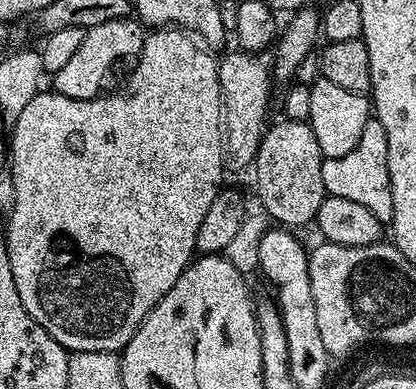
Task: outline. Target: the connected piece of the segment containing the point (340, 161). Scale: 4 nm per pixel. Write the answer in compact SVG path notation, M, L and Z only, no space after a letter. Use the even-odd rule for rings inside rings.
M371 118L359 134L355 150L343 154L343 158L323 159L323 186L326 193L351 202L359 202L366 210L371 210L375 218L382 222L393 219L393 199L391 198L391 178L387 170L387 133L377 119Z

